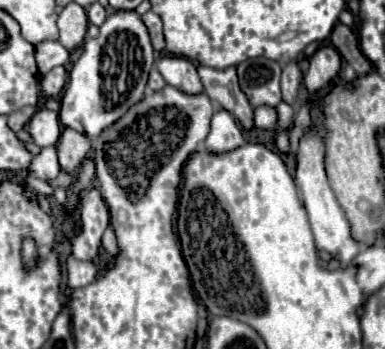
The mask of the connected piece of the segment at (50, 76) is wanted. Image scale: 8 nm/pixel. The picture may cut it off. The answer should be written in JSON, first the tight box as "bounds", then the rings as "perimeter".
{"bounds":[42,67,66,97],"perimeter":[[[54,67],[42,77],[42,91],[46,97],[56,97],[66,84],[66,67]]]}

